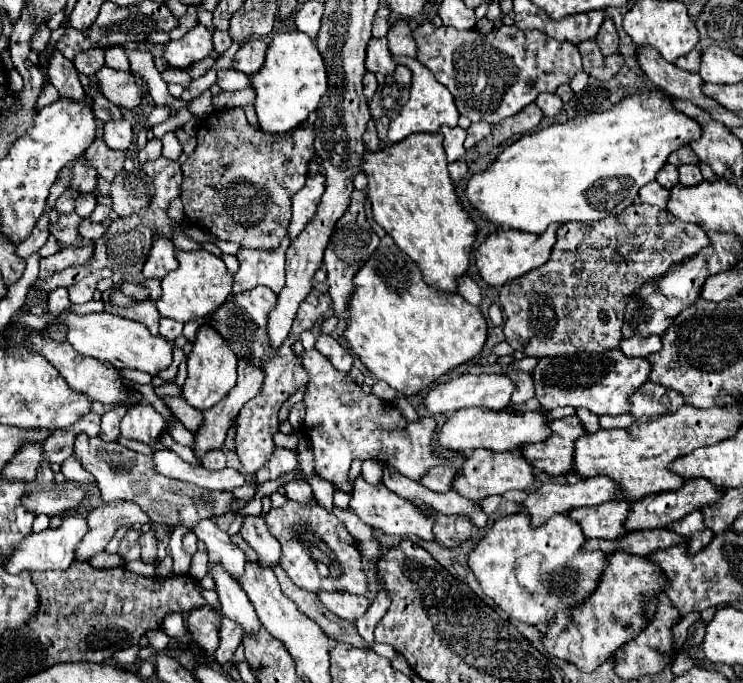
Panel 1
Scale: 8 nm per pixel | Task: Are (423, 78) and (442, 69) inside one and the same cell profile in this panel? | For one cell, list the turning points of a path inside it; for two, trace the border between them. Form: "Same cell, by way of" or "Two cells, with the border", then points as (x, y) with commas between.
Two cells, with the border (417, 59), (433, 73), (439, 83), (442, 83), (449, 89), (454, 97), (460, 116)

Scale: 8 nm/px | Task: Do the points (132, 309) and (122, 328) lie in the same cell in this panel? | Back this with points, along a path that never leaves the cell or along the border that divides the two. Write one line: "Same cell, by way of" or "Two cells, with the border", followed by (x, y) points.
Two cells, with the border (105, 310), (114, 316), (140, 321), (149, 328), (152, 334), (158, 334)

